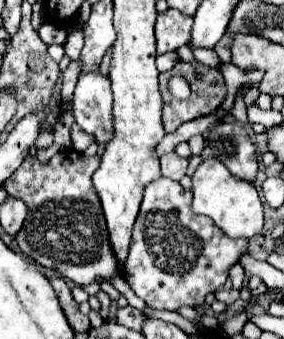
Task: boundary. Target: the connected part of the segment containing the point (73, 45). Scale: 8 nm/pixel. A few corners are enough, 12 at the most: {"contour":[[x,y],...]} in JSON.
{"contour":[[69,32],[65,42],[65,54],[77,60],[83,48],[83,34]]}

